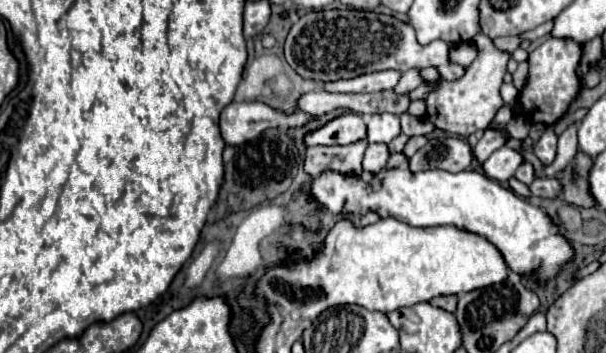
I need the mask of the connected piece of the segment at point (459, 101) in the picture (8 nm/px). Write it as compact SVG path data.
M477 34L473 38L473 44L477 46L477 58L467 68L465 76L455 82L441 82L437 90L433 90L427 98L427 118L445 132L453 132L459 136L469 136L475 130L485 130L491 120L495 118L497 110L503 106L503 100L499 96L499 86L503 84L503 76L507 72L507 62L511 58L509 52L503 52L493 46L493 40L485 34Z

